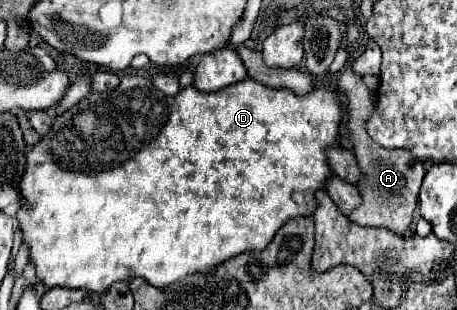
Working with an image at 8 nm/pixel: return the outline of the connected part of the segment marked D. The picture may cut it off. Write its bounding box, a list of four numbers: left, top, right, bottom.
[16,75,340,293]

